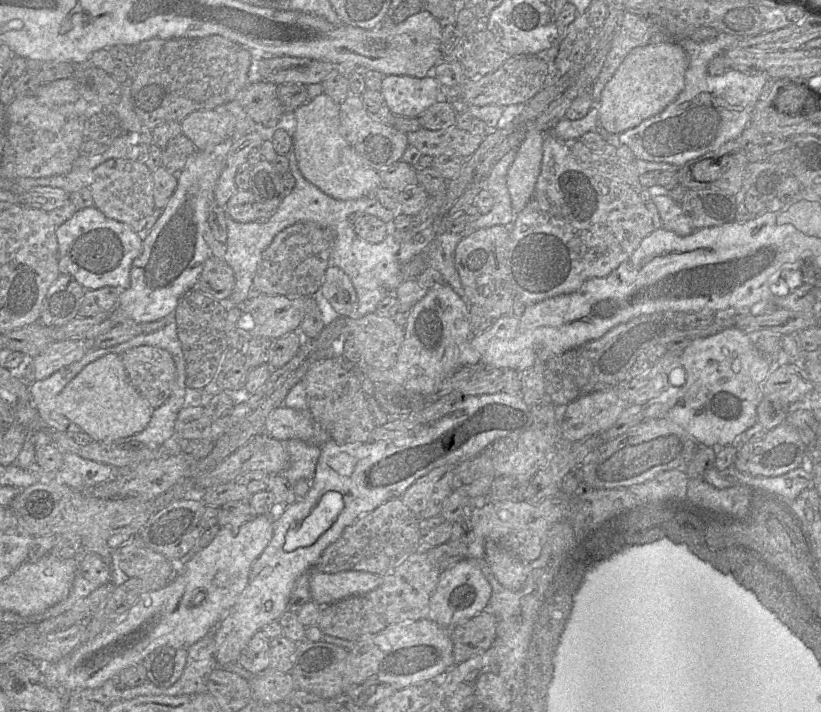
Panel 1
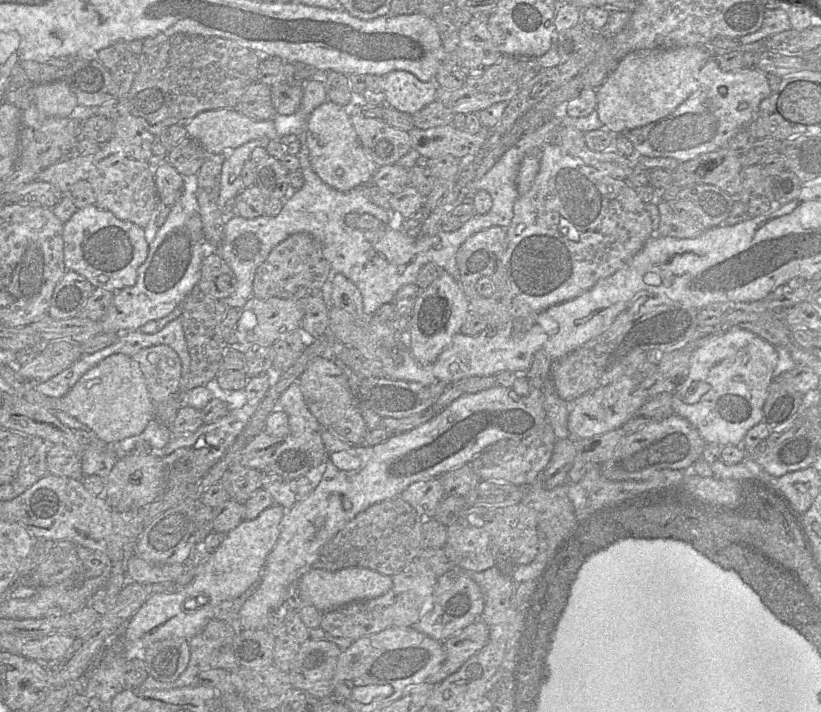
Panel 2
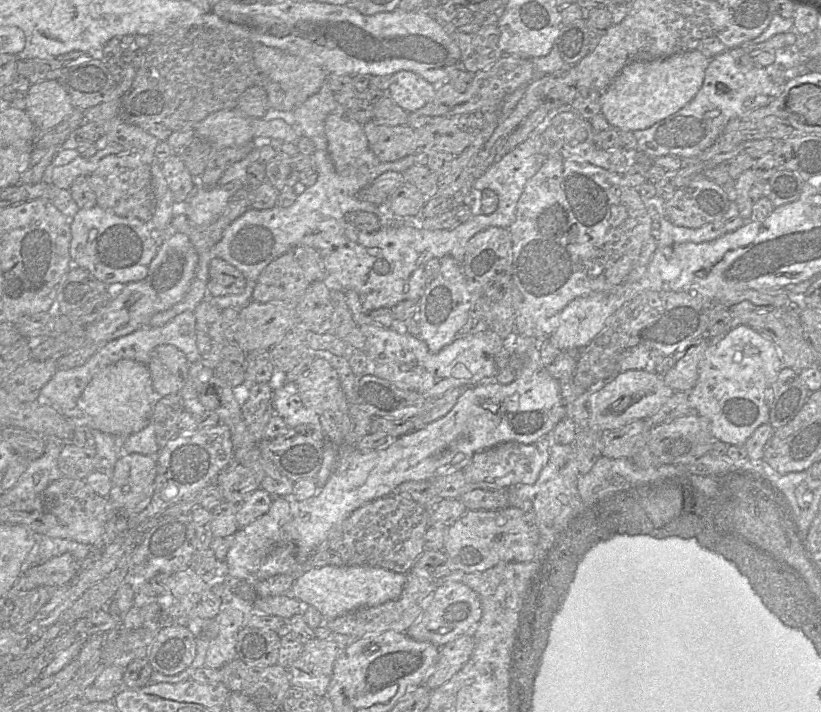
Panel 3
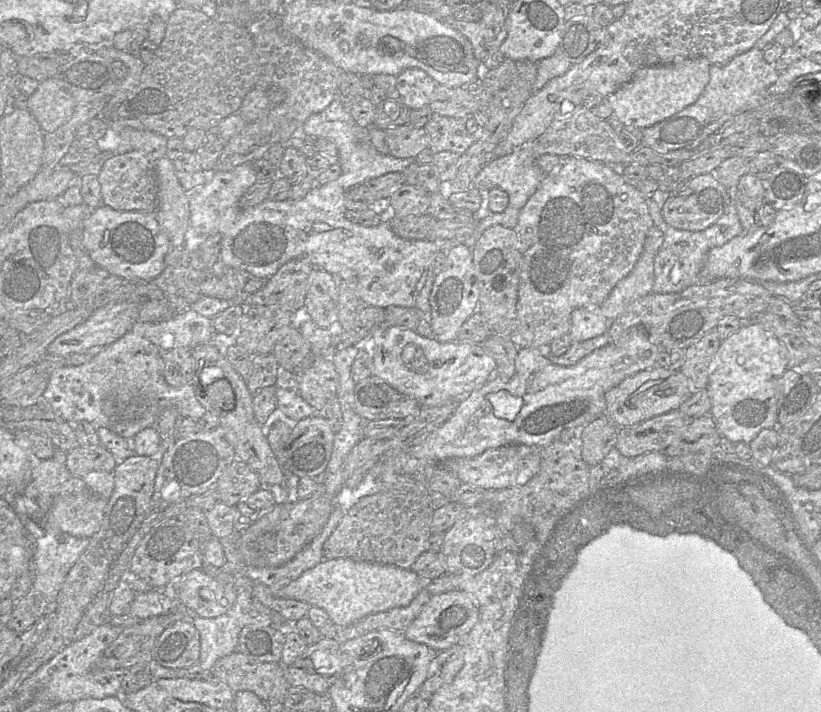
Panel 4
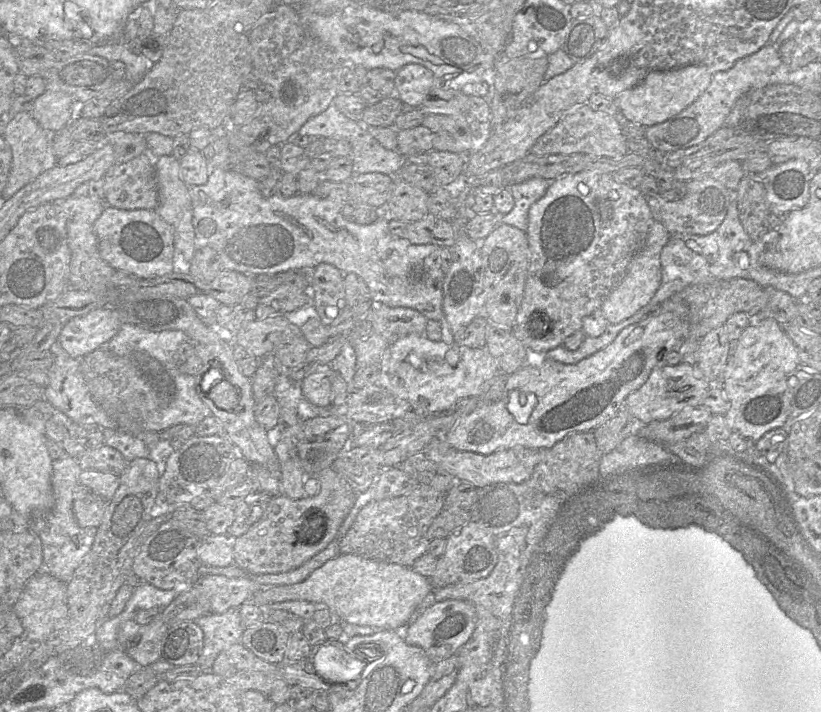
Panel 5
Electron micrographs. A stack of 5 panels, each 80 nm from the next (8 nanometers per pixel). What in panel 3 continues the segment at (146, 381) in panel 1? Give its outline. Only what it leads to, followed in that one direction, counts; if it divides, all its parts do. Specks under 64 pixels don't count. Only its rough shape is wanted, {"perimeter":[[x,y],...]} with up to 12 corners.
{"perimeter":[[155,347],[147,368],[159,397],[178,393],[189,377],[185,354]]}

